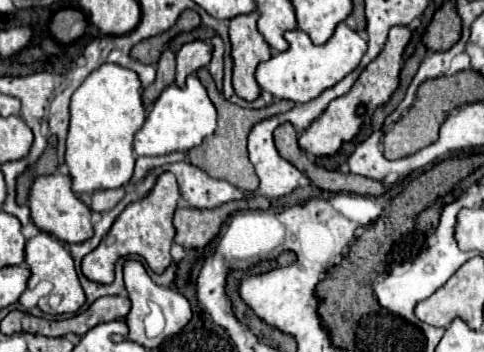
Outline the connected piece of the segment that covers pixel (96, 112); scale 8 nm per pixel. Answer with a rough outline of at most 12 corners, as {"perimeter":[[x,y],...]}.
{"perimeter":[[95,69],[73,93],[75,193],[117,189],[145,123],[139,77]]}

